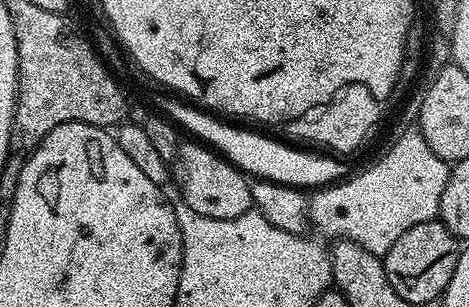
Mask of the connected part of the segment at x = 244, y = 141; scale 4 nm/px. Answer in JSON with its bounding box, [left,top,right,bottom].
[161,103,344,189]

